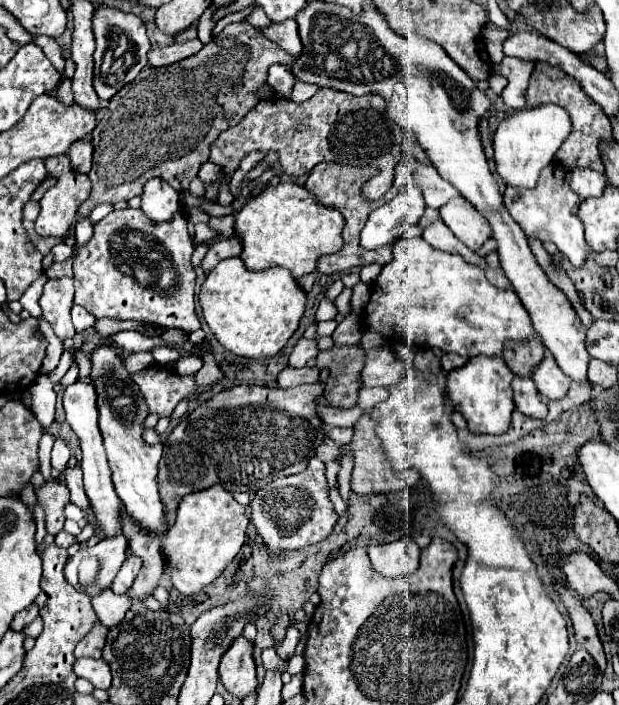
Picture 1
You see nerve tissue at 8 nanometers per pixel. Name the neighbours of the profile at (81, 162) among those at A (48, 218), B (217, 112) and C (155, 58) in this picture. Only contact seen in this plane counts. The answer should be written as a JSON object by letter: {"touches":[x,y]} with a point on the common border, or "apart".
{"A":{"touches":[71,167]},"B":{"touches":[92,158]},"C":"apart"}

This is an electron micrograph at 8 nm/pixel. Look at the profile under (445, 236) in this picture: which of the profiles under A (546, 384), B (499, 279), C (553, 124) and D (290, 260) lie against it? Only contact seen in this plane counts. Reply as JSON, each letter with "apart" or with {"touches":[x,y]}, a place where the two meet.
{"A":"apart","B":{"touches":[486,262]},"C":"apart","D":"apart"}

